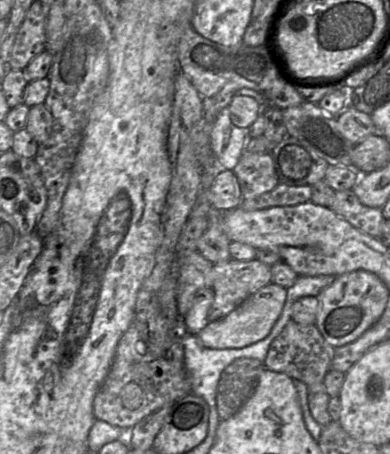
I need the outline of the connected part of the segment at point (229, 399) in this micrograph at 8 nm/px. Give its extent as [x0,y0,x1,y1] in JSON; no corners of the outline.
[216,358,264,420]

